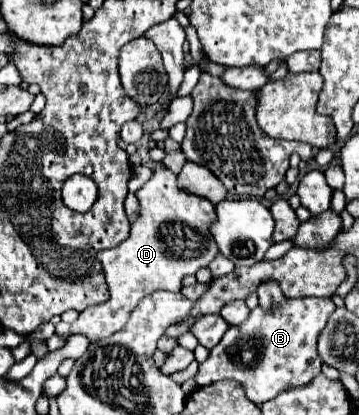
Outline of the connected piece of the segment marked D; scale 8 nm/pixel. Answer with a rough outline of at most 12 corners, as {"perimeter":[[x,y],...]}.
{"perimeter":[[169,168],[137,190],[129,238],[97,256],[109,302],[59,338],[119,332],[219,254],[213,204]]}

